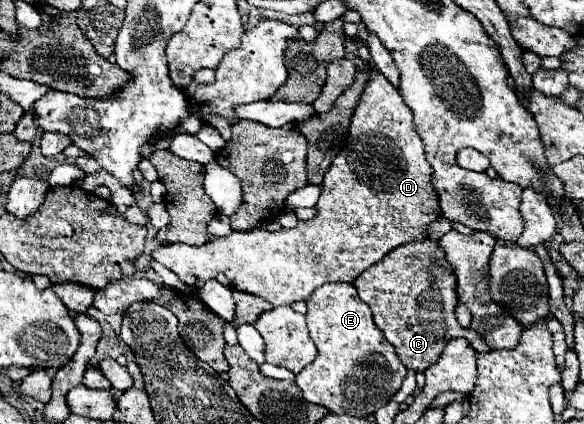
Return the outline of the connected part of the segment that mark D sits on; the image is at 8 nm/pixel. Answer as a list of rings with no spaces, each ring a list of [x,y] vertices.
[[[365,68],[367,74],[369,74],[369,84],[359,100],[359,106],[351,118],[351,128],[349,128],[349,138],[347,138],[347,146],[341,150],[341,154],[333,160],[331,168],[327,170],[325,174],[325,180],[321,184],[321,198],[317,202],[317,216],[309,222],[303,222],[291,230],[285,230],[281,228],[279,232],[265,232],[261,228],[255,228],[255,230],[247,230],[247,232],[231,232],[229,236],[221,236],[221,238],[213,238],[209,242],[205,242],[203,246],[187,246],[187,244],[163,244],[159,246],[157,250],[153,250],[155,254],[155,260],[159,264],[163,264],[165,268],[169,268],[171,272],[175,272],[179,276],[179,280],[183,284],[187,284],[189,288],[199,288],[203,286],[207,280],[213,280],[219,272],[227,276],[229,284],[235,288],[235,290],[241,290],[241,292],[247,292],[247,294],[255,294],[259,298],[265,298],[267,302],[271,302],[273,306],[289,306],[297,300],[307,300],[307,296],[313,294],[313,290],[321,284],[327,284],[327,282],[353,282],[363,270],[367,270],[369,266],[373,266],[375,262],[379,262],[389,250],[401,246],[401,244],[409,244],[409,242],[421,242],[427,238],[427,228],[431,222],[435,222],[437,218],[441,218],[441,206],[439,206],[439,196],[431,184],[431,166],[429,162],[425,160],[425,150],[423,150],[423,142],[415,130],[415,124],[413,124],[413,114],[409,110],[409,106],[403,102],[399,90],[395,86],[391,86],[381,72],[375,72],[375,70],[369,70]]]

